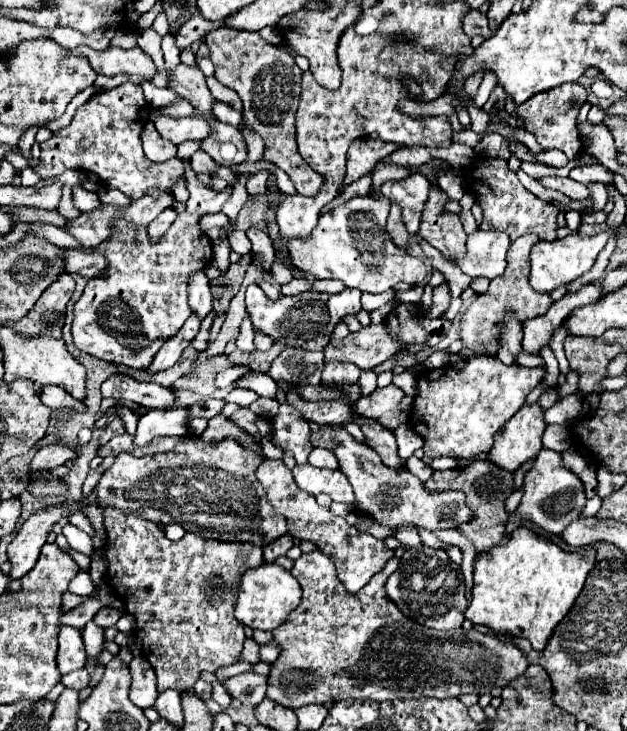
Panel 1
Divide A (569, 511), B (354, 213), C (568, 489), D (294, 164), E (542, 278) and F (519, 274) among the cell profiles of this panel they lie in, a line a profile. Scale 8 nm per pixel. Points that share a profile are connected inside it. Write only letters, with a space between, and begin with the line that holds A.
A C
B
D
E
F

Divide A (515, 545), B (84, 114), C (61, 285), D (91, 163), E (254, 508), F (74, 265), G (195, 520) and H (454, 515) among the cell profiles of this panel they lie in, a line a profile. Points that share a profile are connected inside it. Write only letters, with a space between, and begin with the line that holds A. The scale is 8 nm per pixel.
A
B D
C
E G
F
H

